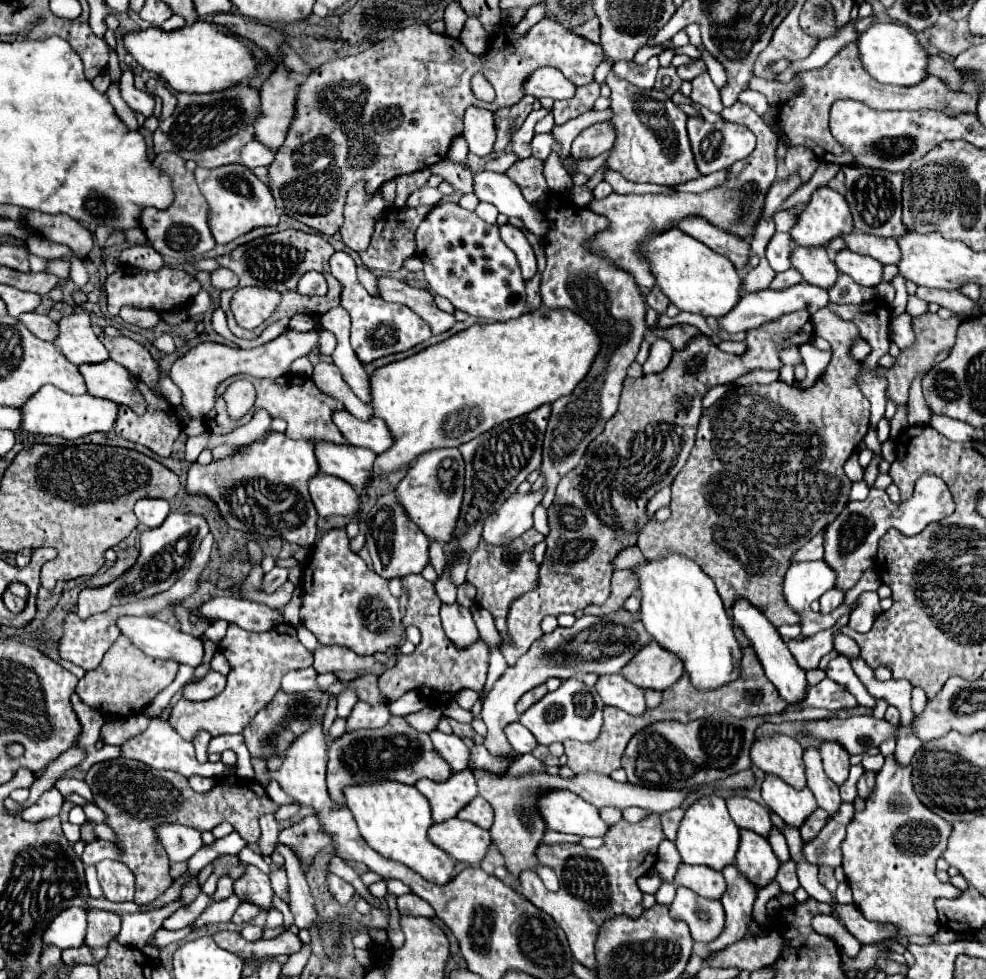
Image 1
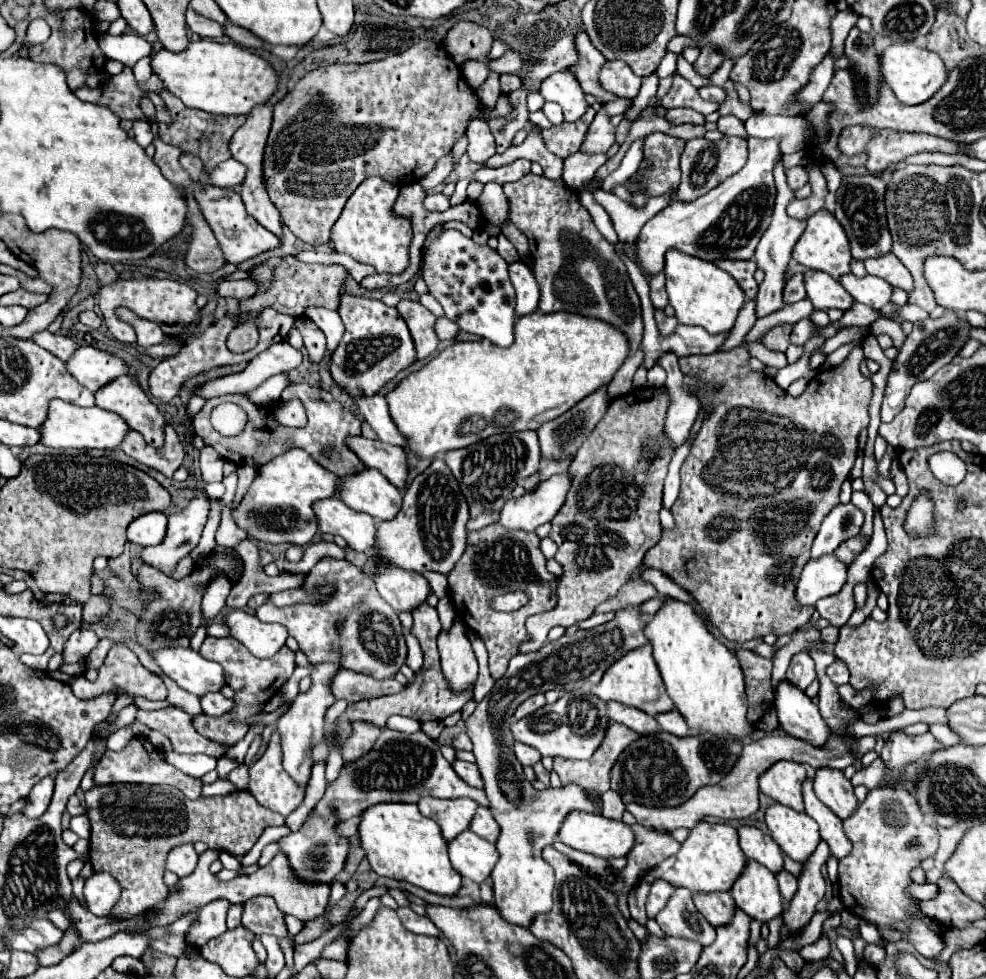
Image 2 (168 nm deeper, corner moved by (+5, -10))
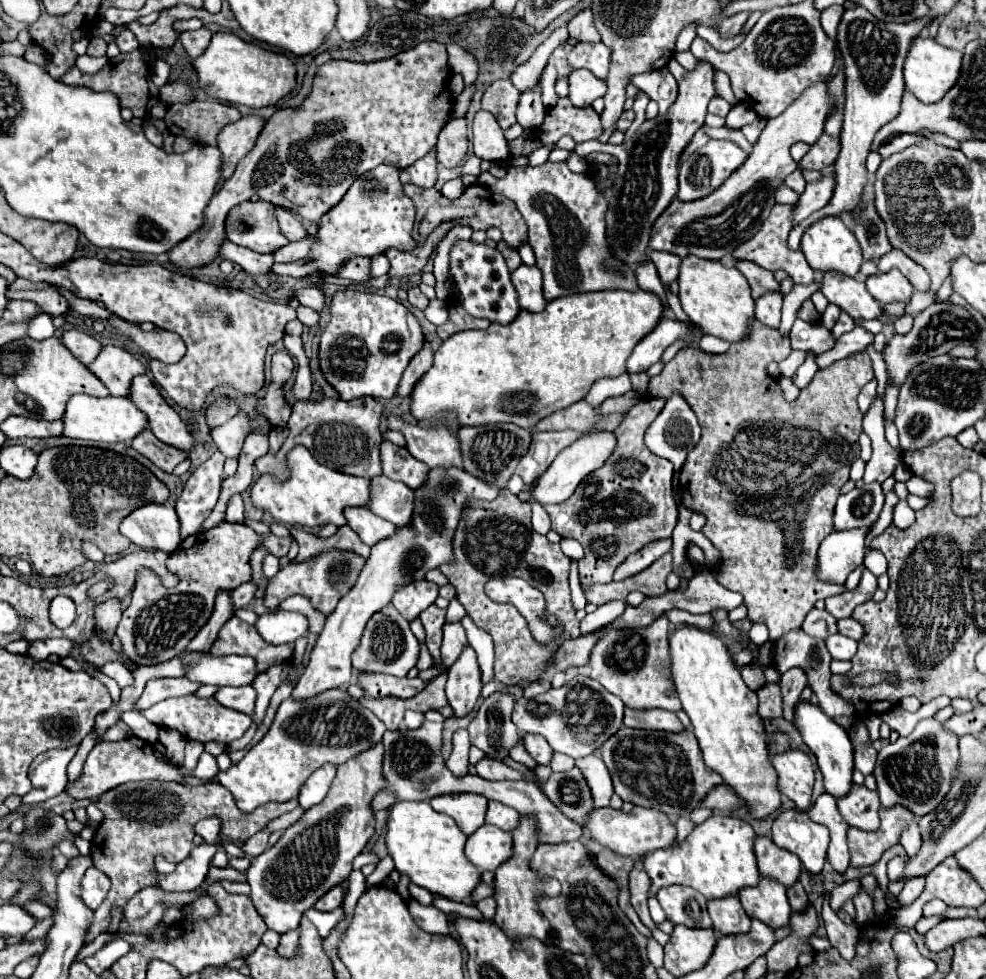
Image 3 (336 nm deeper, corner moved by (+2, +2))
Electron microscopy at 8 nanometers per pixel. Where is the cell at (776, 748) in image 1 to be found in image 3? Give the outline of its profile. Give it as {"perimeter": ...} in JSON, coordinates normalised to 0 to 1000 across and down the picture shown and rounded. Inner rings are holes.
{"perimeter":[[[800,766],[784,772],[784,784],[788,789],[790,809],[800,813],[810,827],[823,823],[825,809],[825,780],[812,766]]]}

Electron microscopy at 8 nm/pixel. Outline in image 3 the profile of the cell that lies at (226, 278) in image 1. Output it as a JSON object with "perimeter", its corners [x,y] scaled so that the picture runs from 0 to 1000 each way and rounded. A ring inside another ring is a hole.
{"perimeter":[[[386,168],[374,174],[370,180],[366,180],[362,186],[356,188],[348,204],[338,212],[338,217],[340,221],[334,221],[332,217],[326,223],[322,249],[317,249],[313,261],[307,268],[279,270],[277,272],[279,282],[303,284],[319,276],[326,276],[328,280],[336,280],[342,278],[344,272],[354,261],[378,261],[395,253],[415,257],[421,251],[421,245],[417,241],[421,231],[421,210],[419,204],[411,200],[409,188],[405,186],[405,174],[401,170]]]}

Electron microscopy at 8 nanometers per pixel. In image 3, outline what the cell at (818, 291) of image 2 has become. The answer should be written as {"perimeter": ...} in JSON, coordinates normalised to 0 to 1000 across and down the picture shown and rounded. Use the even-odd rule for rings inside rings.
{"perimeter":[[[849,278],[835,280],[833,298],[843,311],[849,311],[855,319],[865,323],[867,327],[887,327],[894,323],[896,315],[885,302],[879,298],[877,290],[863,282],[853,282]]]}

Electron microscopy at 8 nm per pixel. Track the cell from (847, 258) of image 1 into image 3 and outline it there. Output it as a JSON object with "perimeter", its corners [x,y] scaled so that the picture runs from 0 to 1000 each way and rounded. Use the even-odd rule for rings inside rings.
{"perimeter":[[[910,276],[881,282],[877,286],[877,292],[879,292],[881,300],[894,311],[902,311],[902,308],[910,308],[910,306],[922,308],[924,300],[928,298],[928,294],[922,290],[922,286],[918,282],[914,282],[914,278],[910,278]]]}

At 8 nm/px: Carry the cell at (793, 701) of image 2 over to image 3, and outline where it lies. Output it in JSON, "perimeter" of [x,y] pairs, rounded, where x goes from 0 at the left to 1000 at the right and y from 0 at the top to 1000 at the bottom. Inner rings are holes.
{"perimeter":[[[820,715],[808,717],[808,731],[804,735],[808,746],[814,752],[814,758],[823,764],[823,768],[829,772],[829,780],[837,795],[837,807],[845,811],[847,815],[857,813],[863,805],[863,791],[865,791],[865,760],[857,744],[853,744],[845,733],[837,731],[837,727],[831,727],[829,719],[823,719]]]}

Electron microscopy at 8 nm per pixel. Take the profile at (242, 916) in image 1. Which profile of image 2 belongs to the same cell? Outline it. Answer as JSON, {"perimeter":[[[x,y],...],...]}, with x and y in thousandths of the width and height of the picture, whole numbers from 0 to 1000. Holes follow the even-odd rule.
{"perimeter":[[[235,923],[230,933],[229,938],[230,948],[233,948],[233,950],[235,950],[235,948],[243,946],[244,936],[245,936],[245,923]]]}

